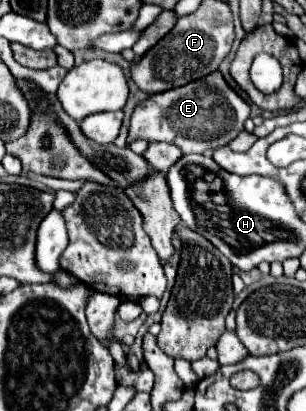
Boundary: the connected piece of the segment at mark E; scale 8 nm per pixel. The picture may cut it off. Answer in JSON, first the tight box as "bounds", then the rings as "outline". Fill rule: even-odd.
{"bounds":[128,72,250,154],"outline":[[[214,72],[202,80],[190,82],[182,88],[172,88],[168,92],[154,94],[138,104],[132,114],[128,146],[134,140],[148,142],[170,142],[178,146],[184,154],[204,150],[214,150],[226,146],[244,130],[244,120],[250,116],[250,106],[226,84],[220,72]]]}

